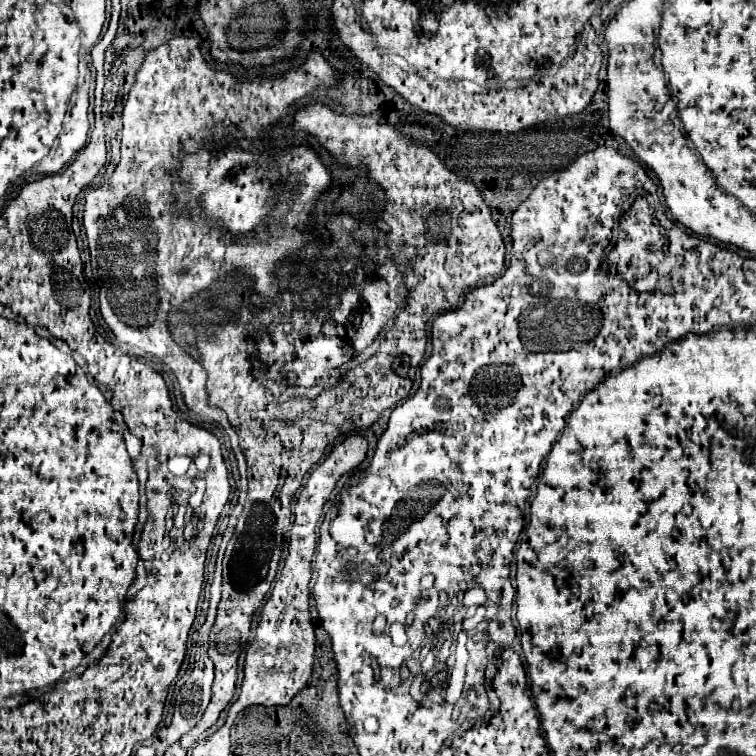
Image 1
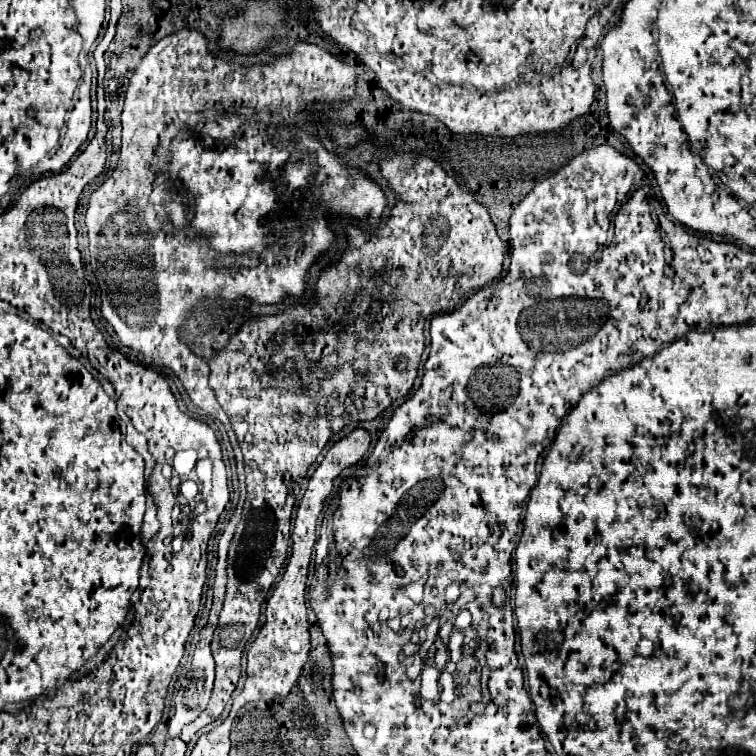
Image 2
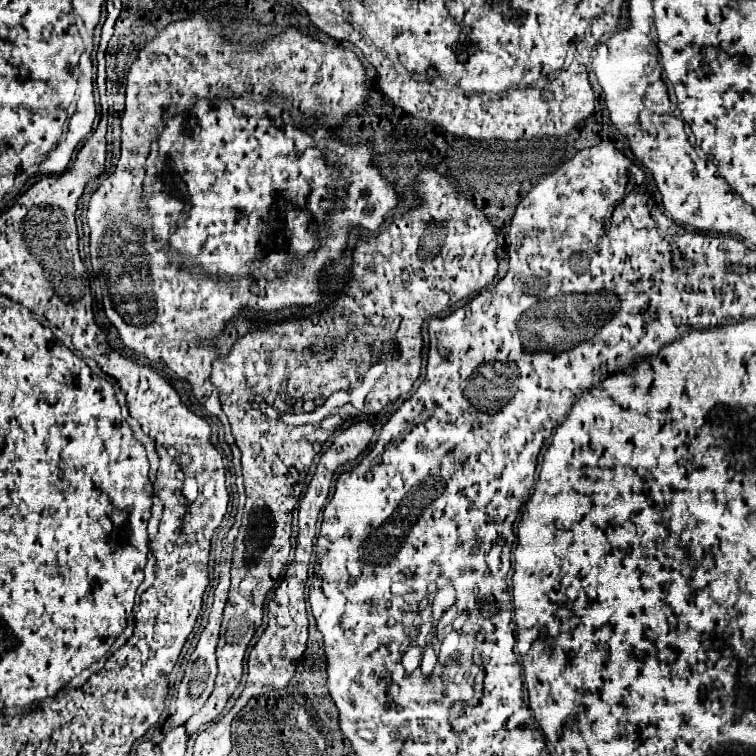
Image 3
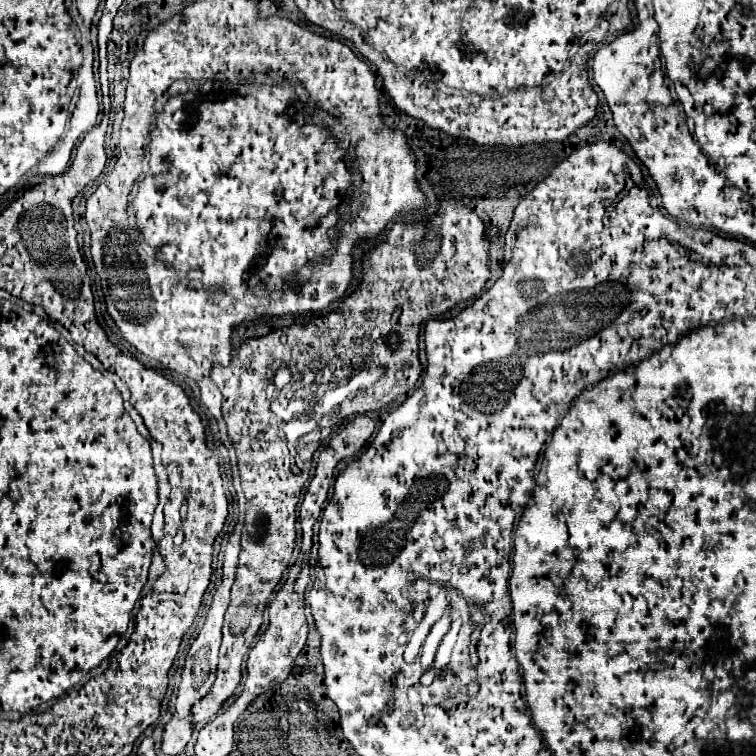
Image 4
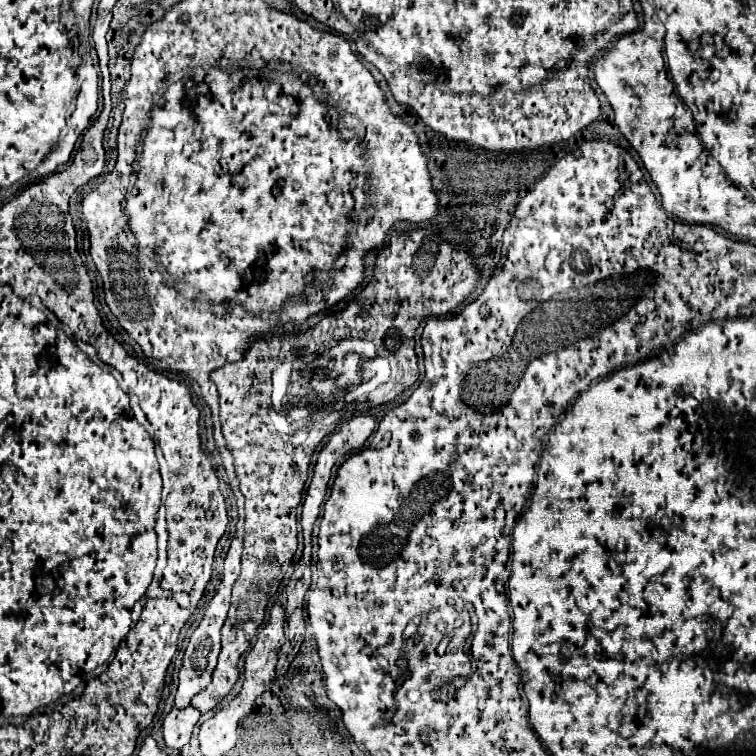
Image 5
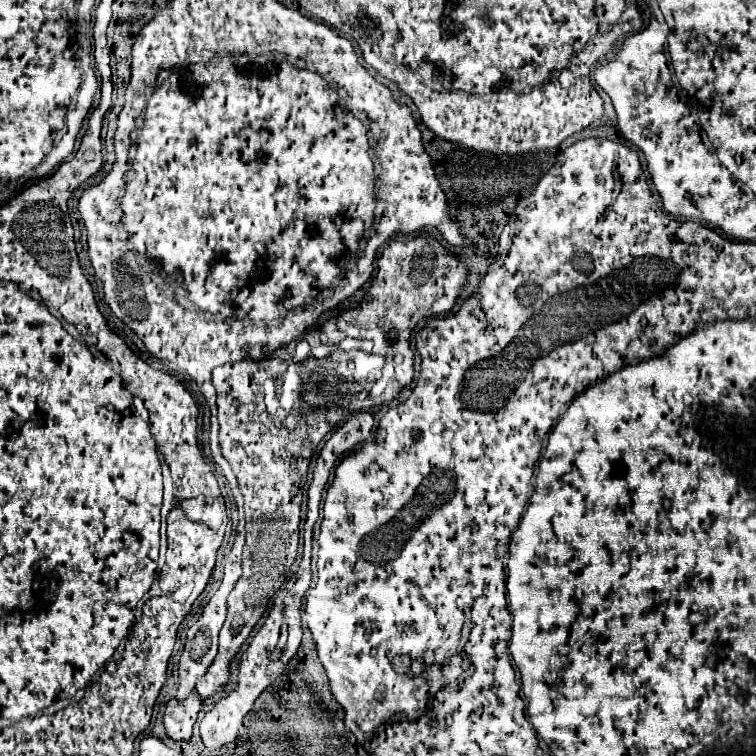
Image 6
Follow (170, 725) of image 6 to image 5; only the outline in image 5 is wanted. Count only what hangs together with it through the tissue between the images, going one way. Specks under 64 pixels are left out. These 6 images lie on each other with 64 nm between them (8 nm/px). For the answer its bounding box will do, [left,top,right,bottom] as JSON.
[162,706,200,750]

